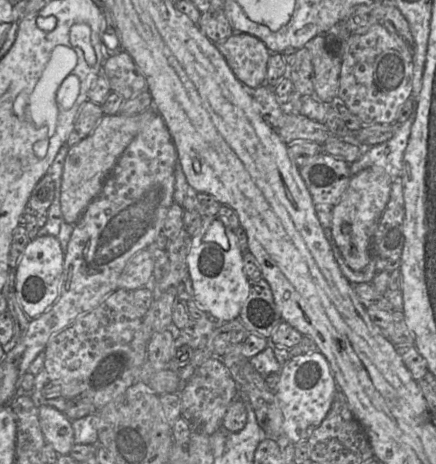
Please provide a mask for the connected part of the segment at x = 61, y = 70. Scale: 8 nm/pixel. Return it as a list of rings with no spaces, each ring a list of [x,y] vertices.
[[[56,46],[28,99],[27,116],[35,126],[48,127],[48,137],[55,133],[59,113],[65,110],[59,108],[56,93],[76,64],[72,48]]]

